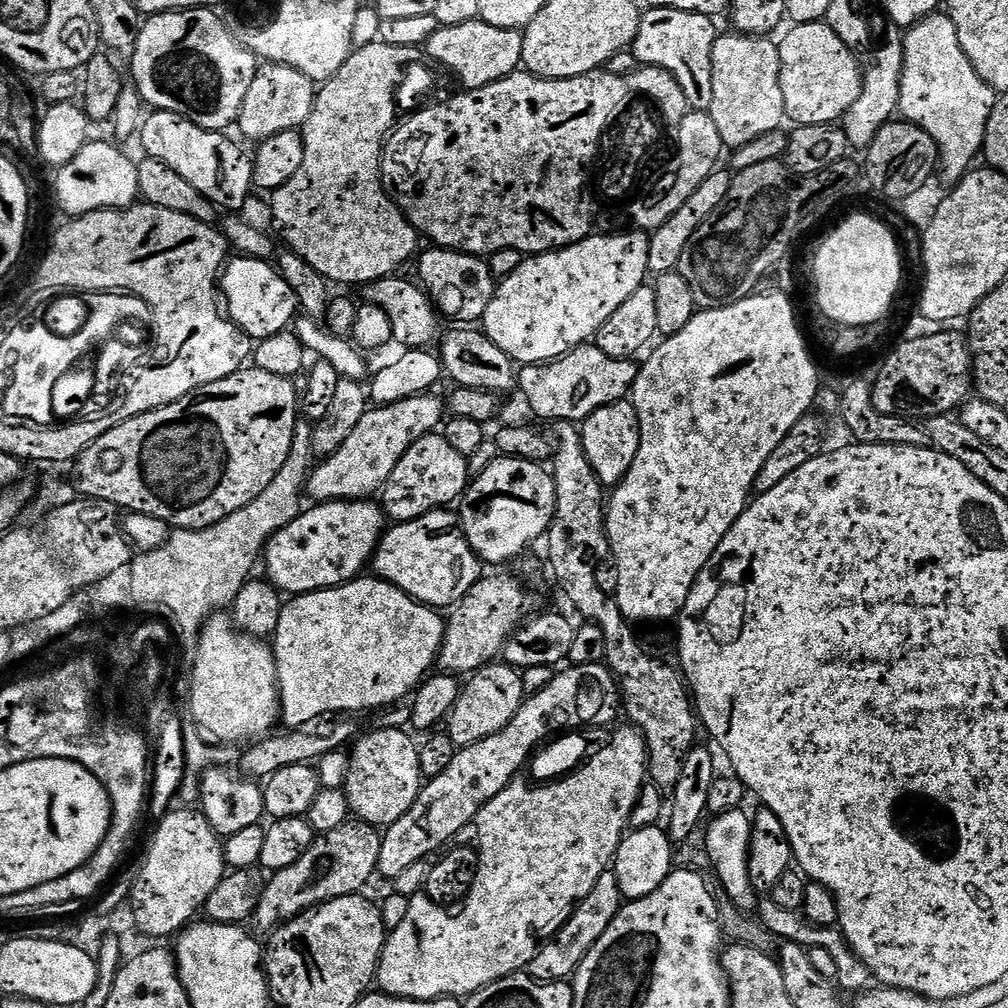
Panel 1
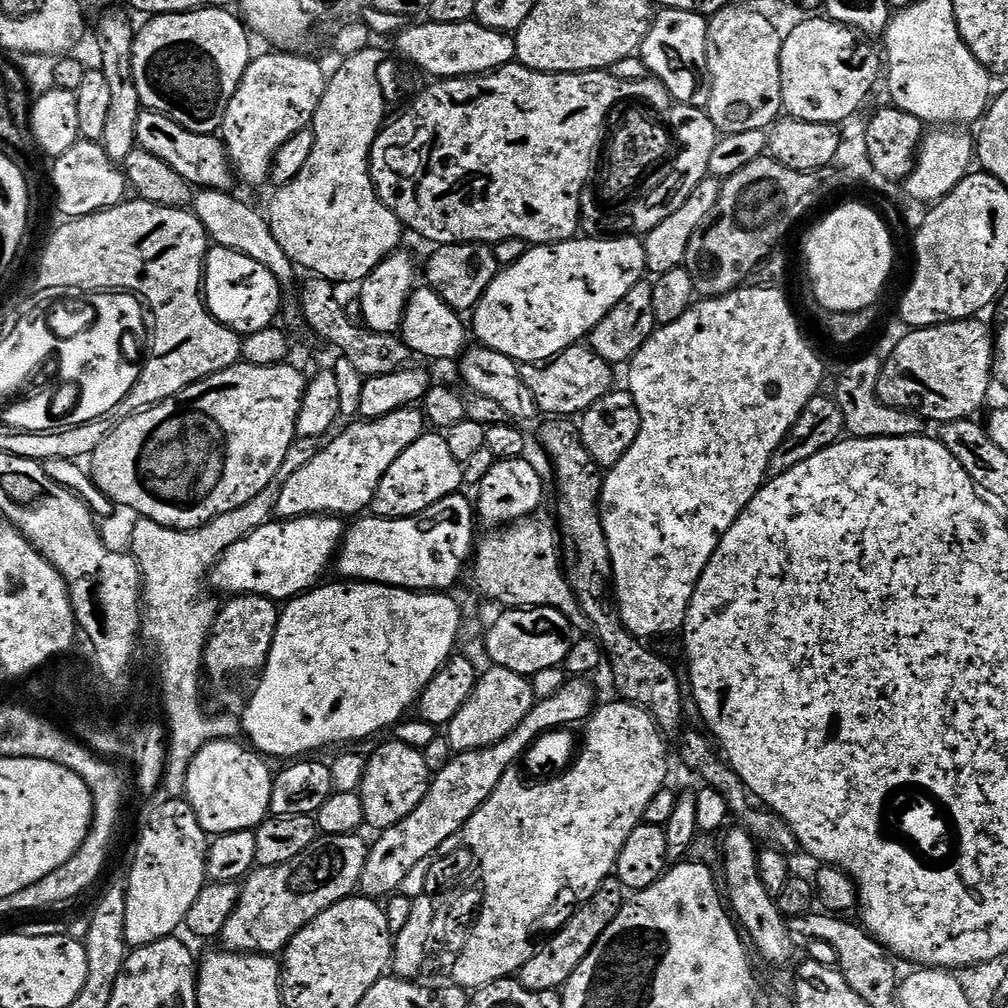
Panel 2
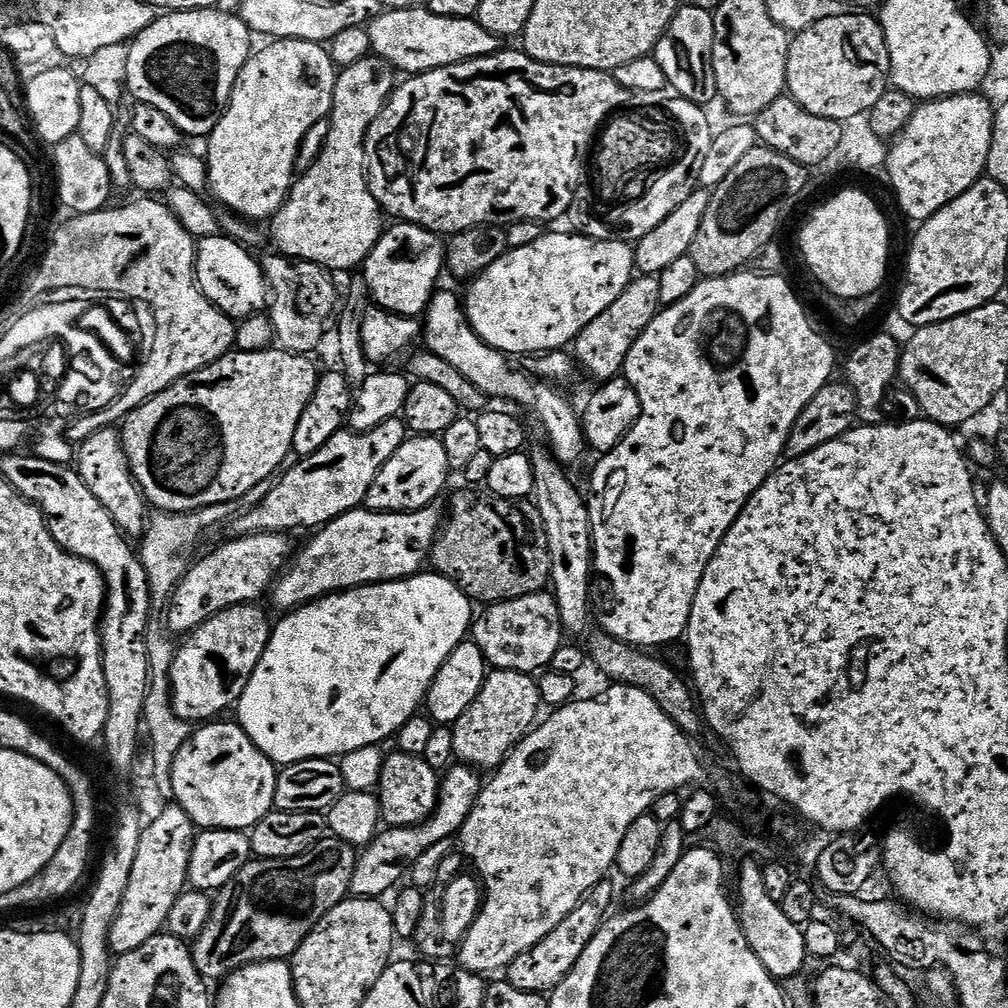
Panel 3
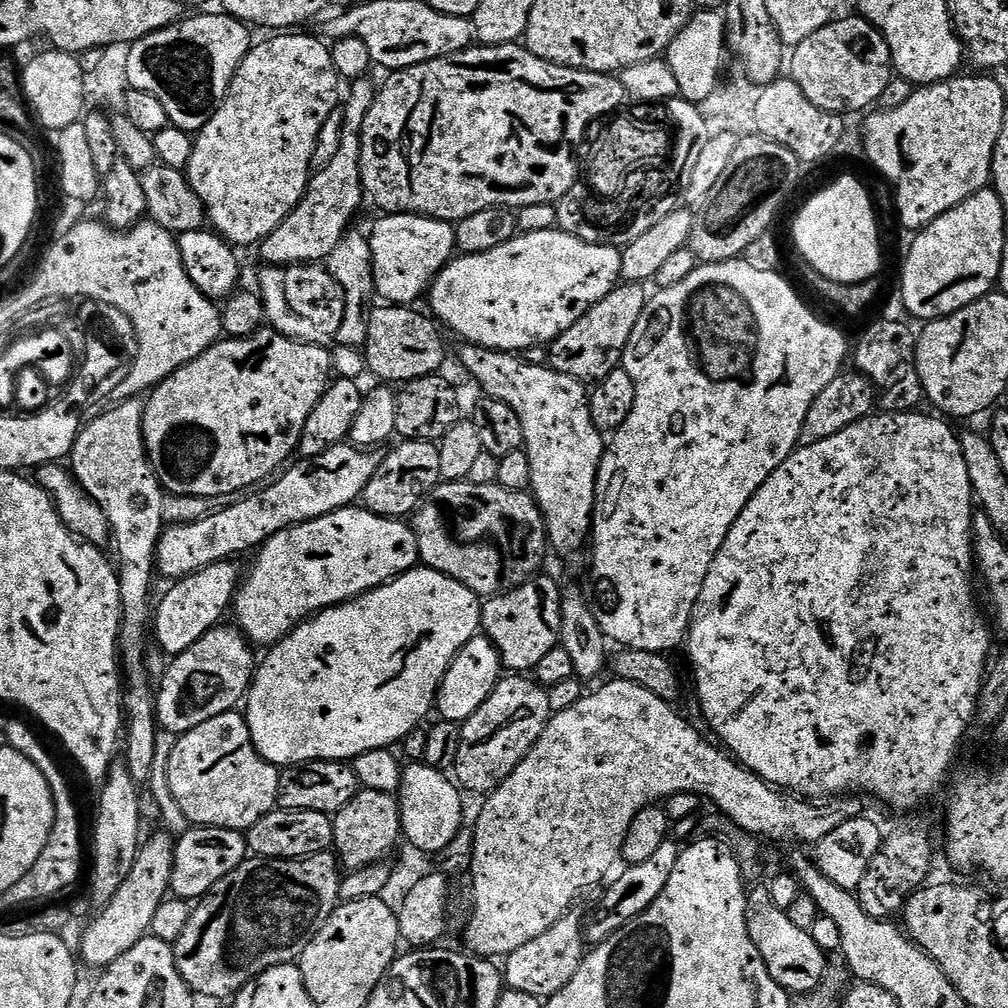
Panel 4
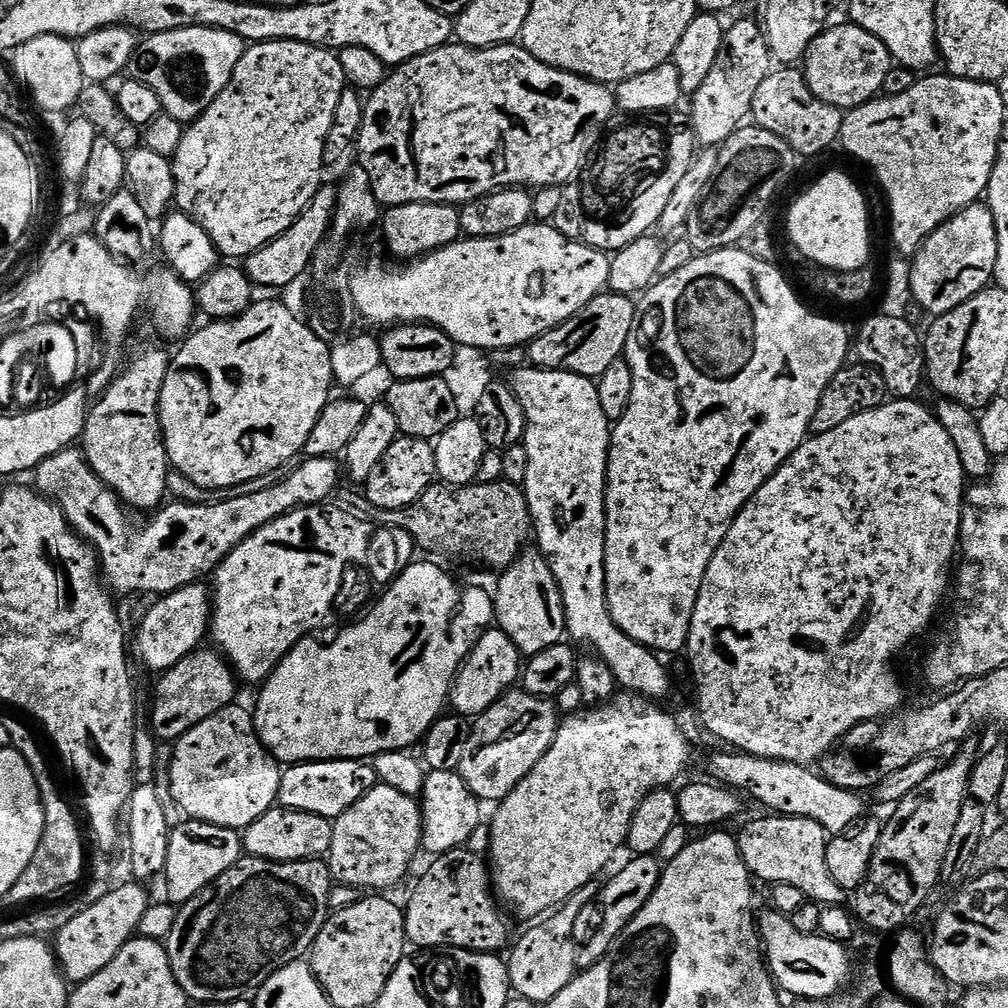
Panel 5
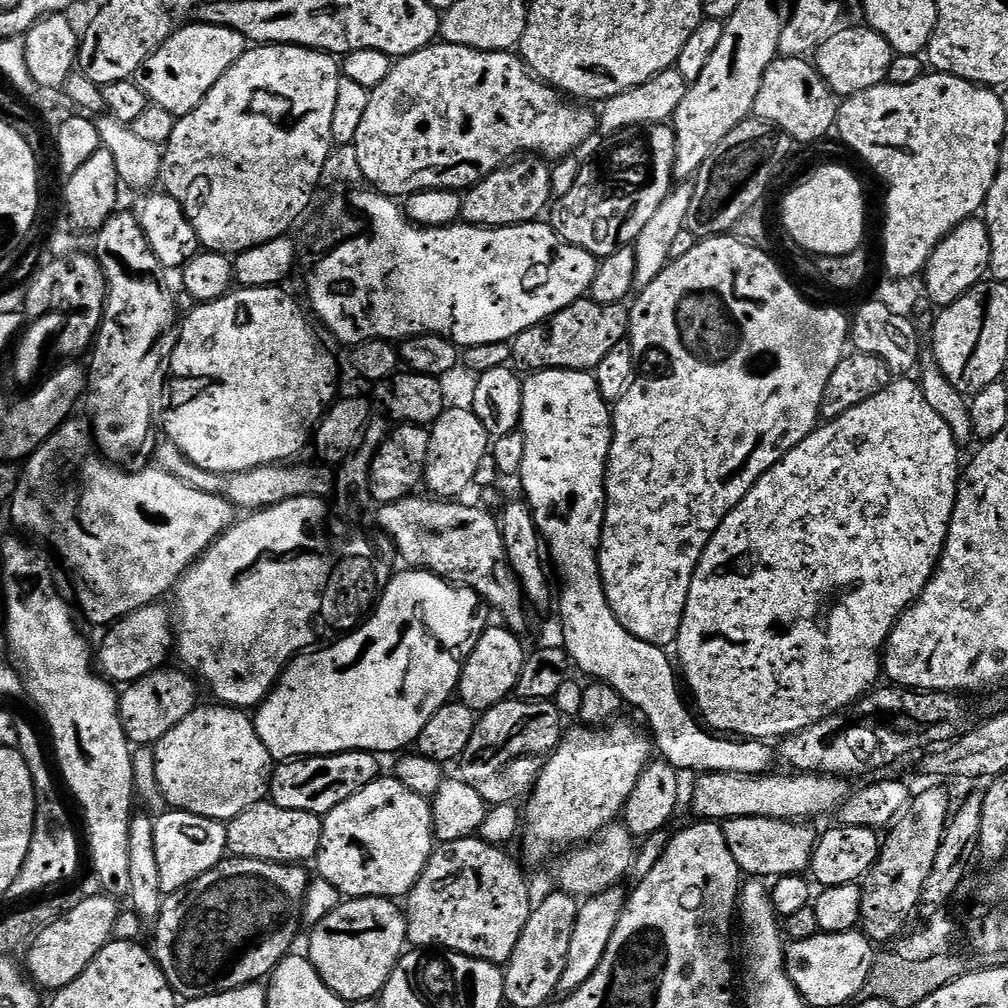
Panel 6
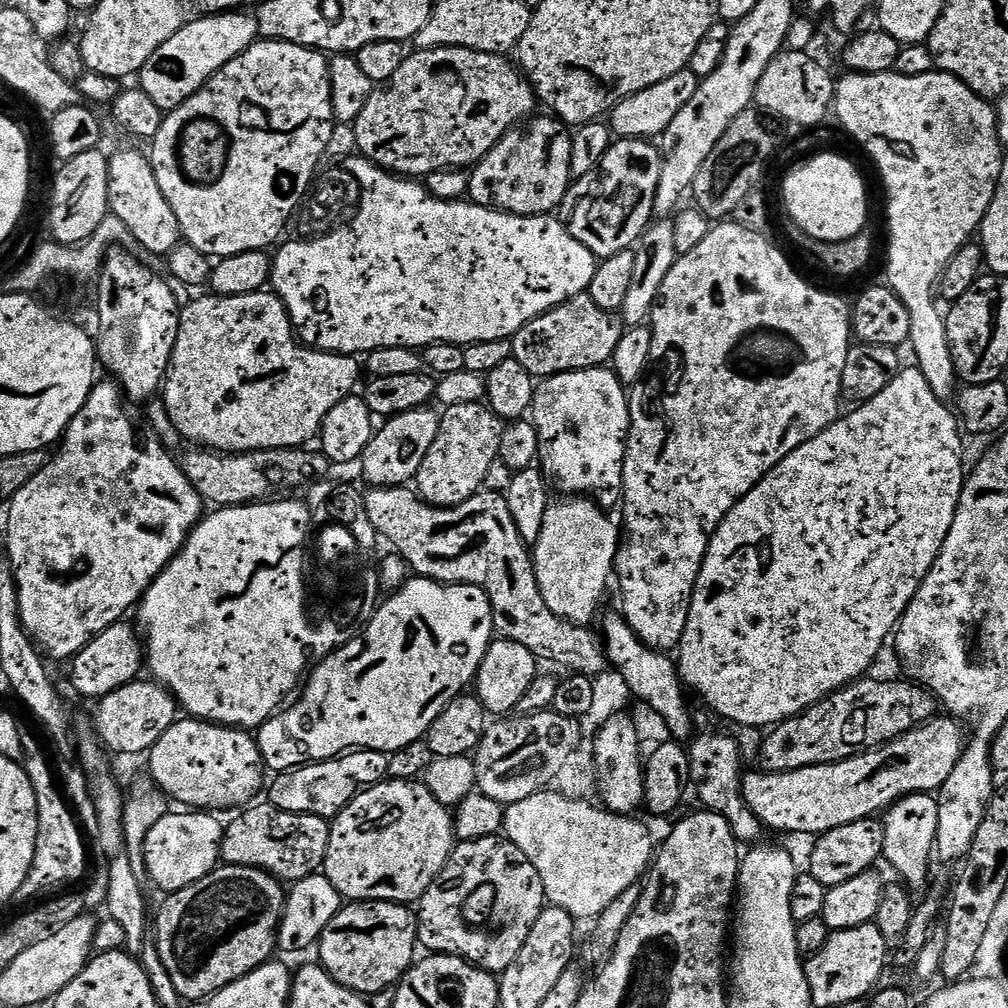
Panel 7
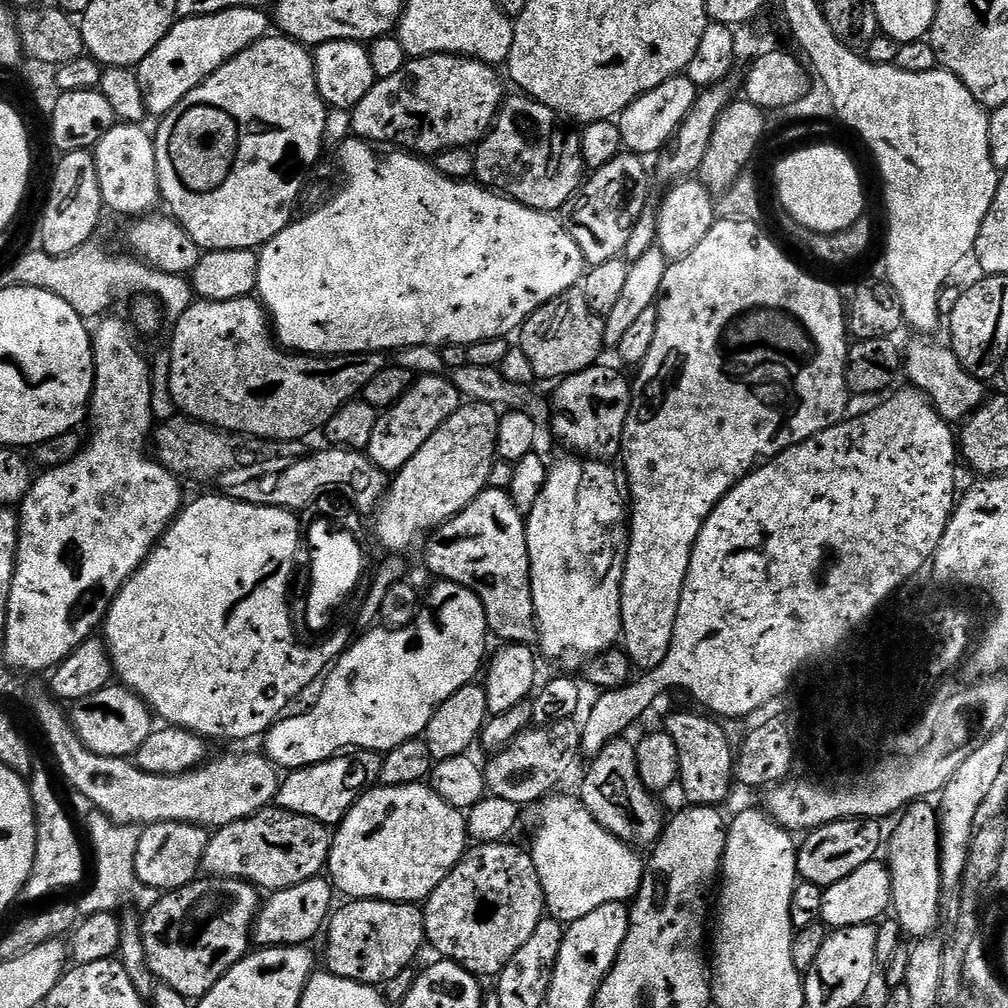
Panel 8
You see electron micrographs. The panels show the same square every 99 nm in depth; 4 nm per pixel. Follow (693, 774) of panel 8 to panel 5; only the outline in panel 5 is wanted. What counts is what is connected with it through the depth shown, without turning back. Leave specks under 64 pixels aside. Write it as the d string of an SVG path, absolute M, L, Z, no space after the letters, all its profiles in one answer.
M768 814L765 817L748 823L737 835L739 852L749 873L757 881L762 880L766 884L795 886L807 901L823 907L841 907L848 894L830 877L826 865L829 839L822 825L801 816Z

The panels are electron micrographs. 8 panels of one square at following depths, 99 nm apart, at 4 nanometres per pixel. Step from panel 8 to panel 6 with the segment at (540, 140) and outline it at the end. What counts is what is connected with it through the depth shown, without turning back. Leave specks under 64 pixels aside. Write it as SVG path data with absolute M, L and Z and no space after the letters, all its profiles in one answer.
M517 158L490 174L482 182L463 193L460 220L478 228L505 228L511 224L531 224L539 221L544 207L553 199L552 168L540 158Z

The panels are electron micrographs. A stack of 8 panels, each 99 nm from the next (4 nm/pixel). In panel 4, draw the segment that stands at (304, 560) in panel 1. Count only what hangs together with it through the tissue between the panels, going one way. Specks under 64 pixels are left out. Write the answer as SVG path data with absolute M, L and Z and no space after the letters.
M220 560L217 564L206 566L197 572L191 572L189 576L184 576L181 580L175 581L171 585L172 589L165 594L154 608L154 640L160 643L160 648L164 652L168 652L169 657L182 654L186 650L190 650L190 646L194 646L194 642L198 642L198 638L202 638L202 634L206 634L211 628L217 627L221 623L220 620L224 616L224 611L229 611L230 605L234 600L234 593L242 579L242 568L236 565L232 560Z

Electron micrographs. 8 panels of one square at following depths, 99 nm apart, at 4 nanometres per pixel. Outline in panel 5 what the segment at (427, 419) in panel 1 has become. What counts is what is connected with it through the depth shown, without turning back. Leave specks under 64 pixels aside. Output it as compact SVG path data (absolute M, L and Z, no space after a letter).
M75 447L55 452L37 466L34 488L63 512L73 532L96 553L103 583L117 597L144 595L163 598L166 593L182 586L203 581L207 572L208 575L215 573L220 563L247 536L261 531L279 516L301 506L323 505L327 501L324 499L328 495L331 497L340 484L340 476L342 480L341 465L330 456L309 456L301 459L292 470L285 480L269 488L260 488L257 492L244 490L217 504L165 503L145 519L149 520L144 529L132 524L128 517L129 509L94 474Z

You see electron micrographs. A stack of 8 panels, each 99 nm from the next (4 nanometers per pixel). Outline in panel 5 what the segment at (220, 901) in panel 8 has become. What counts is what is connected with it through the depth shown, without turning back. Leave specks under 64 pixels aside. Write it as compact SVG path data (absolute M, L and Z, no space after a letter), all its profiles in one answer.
M245 855L237 864L230 866L226 874L222 874L213 884L206 886L193 900L187 900L185 904L179 905L174 924L170 930L166 941L168 957L174 978L178 986L188 997L189 1001L200 1004L220 1004L228 1005L232 1000L245 999L249 994L255 993L280 968L285 968L287 964L297 963L301 958L309 955L311 946L316 941L316 936L322 930L328 917L328 909L331 903L331 890L334 881L325 859L319 860L295 860L294 862L278 862L277 860L263 860L257 856Z

